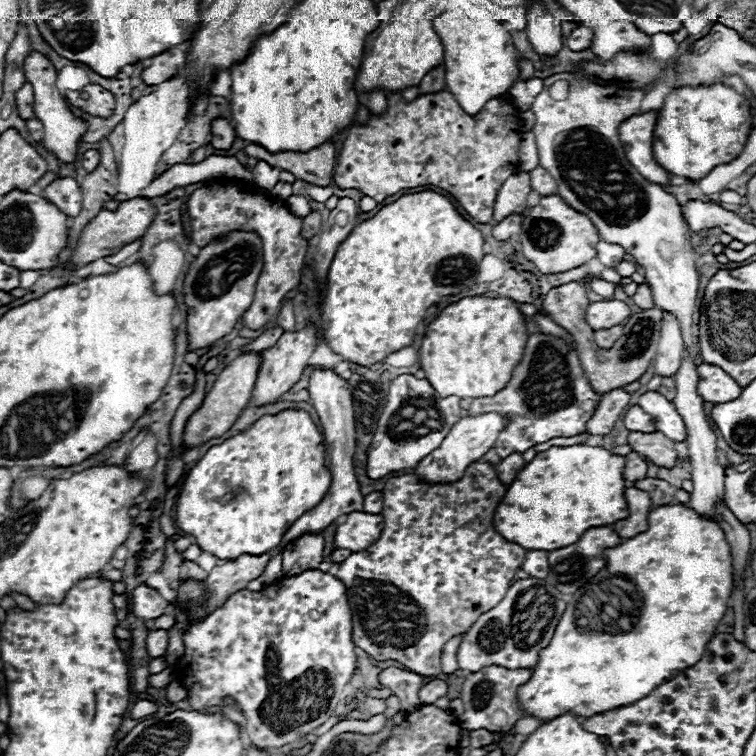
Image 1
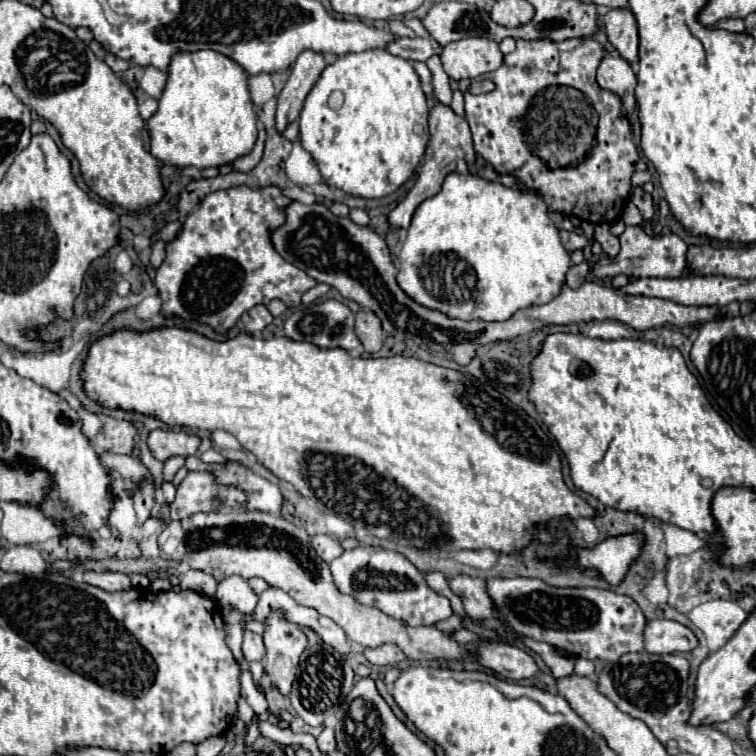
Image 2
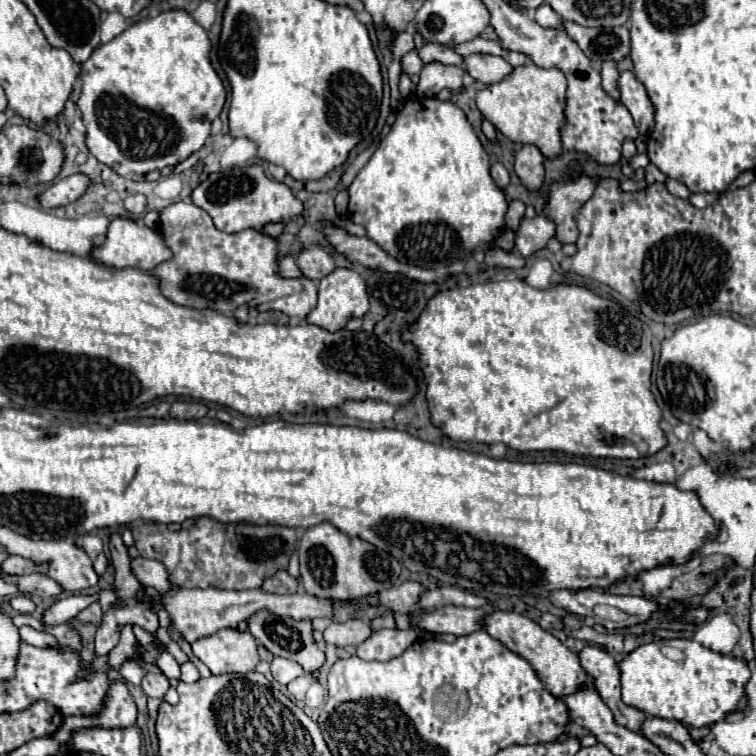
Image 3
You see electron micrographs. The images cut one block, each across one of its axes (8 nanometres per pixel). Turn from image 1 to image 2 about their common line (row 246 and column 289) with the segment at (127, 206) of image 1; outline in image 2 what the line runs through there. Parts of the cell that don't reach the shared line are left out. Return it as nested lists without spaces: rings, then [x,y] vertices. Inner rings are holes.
[[[304,50],[296,58],[290,70],[290,78],[278,96],[278,112],[276,112],[278,132],[282,132],[288,122],[294,122],[300,116],[304,98],[308,96],[308,90],[312,90],[312,86],[320,78],[324,66],[326,66],[324,56],[314,50]]]

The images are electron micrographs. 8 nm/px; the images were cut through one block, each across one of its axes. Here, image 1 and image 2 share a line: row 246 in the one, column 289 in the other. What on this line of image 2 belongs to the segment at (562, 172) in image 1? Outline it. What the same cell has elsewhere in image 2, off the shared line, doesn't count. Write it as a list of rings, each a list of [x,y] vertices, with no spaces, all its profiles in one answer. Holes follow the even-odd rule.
[[[272,612],[264,626],[264,644],[268,650],[264,670],[276,690],[286,696],[298,670],[298,658],[308,646],[306,636],[298,624],[286,622],[280,612]]]

